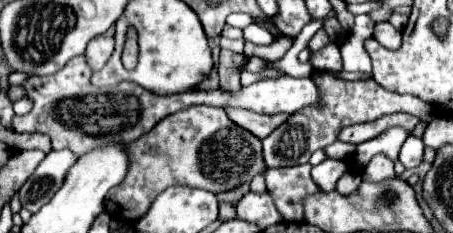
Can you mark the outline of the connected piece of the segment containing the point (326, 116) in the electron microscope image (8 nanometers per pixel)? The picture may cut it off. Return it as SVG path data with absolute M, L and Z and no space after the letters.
M313 72L311 80L315 80L315 86L319 90L319 104L293 112L289 120L285 120L285 124L275 128L263 140L263 158L267 168L307 164L313 152L333 144L339 132L343 130L343 126L349 126L349 124L377 120L391 112L411 112L413 116L419 116L427 124L437 116L437 110L433 110L429 104L423 104L423 100L419 100L417 96L387 92L375 80L349 82L349 80L337 78L331 72Z

